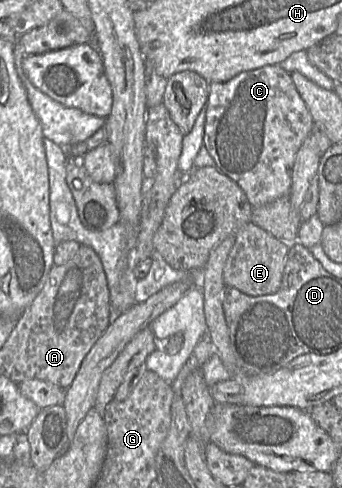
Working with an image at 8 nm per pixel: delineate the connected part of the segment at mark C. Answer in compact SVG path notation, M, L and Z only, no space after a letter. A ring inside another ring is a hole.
M266 65L258 69L244 71L226 82L213 82L209 86L209 95L206 104L206 120L204 125L204 147L212 157L215 167L223 174L235 181L246 194L246 197L253 208L257 208L281 197L289 196L291 190L291 172L296 154L303 144L304 140L311 134L314 121L310 112L300 97L290 73L283 68L274 65Z

